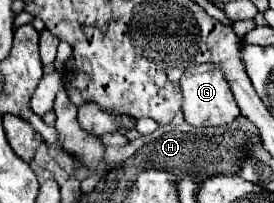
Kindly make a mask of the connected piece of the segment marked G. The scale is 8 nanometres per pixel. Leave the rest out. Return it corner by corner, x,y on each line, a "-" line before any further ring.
195,65
181,77
183,91
183,115
193,127
219,127
235,121
241,113
233,99
233,93
217,65

